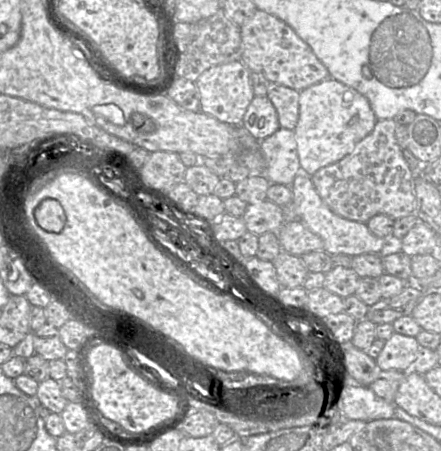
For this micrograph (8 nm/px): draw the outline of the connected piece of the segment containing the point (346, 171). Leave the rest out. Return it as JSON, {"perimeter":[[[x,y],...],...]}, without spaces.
{"perimeter":[[[395,119],[378,120],[373,131],[340,161],[319,169],[311,176],[323,202],[335,214],[366,224],[377,214],[392,219],[415,214],[414,177],[395,137]]]}

